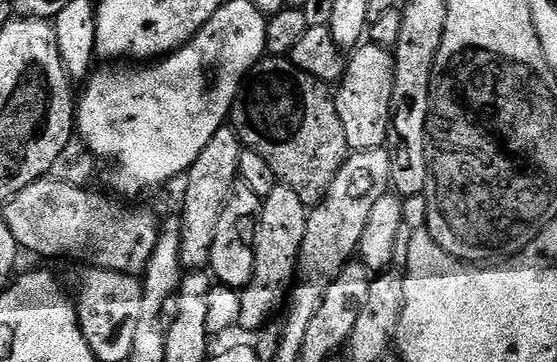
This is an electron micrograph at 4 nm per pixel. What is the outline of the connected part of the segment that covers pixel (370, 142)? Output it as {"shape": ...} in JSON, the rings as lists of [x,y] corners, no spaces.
{"shape":[[[364,42],[350,53],[343,78],[338,81],[337,91],[334,93],[337,114],[341,118],[341,126],[345,128],[348,149],[365,152],[382,148],[388,143],[394,73],[395,58],[388,49]]]}

